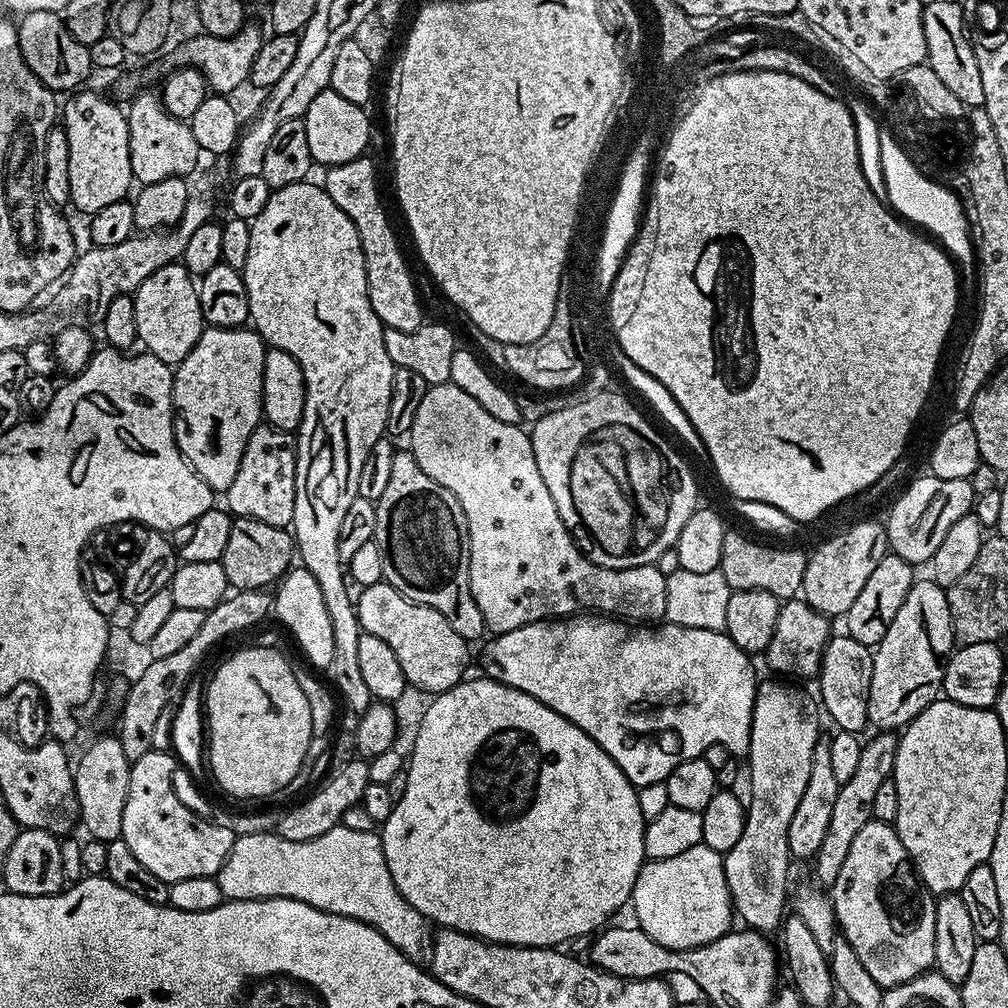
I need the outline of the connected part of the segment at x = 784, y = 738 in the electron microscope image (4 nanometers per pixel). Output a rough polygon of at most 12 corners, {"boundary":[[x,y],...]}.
{"boundary":[[761,683],[744,829],[723,853],[737,917],[786,919],[788,835],[821,739],[818,704]]}

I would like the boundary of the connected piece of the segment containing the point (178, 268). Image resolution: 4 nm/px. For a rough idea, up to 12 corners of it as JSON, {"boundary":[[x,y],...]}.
{"boundary":[[183,263],[132,296],[138,340],[170,366],[206,327]]}

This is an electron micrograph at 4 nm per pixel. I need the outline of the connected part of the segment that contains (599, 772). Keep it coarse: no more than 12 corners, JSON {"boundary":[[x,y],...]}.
{"boundary":[[433,695],[378,832],[402,898],[523,948],[592,936],[646,863],[574,722]]}

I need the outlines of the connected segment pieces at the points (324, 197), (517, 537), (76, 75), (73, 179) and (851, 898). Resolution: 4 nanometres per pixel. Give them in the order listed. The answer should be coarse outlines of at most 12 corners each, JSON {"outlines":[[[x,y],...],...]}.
{"outlines":[[[319,183],[273,191],[251,327],[302,366],[294,548],[343,707],[374,701],[338,530],[397,367],[358,230]],[[429,387],[410,451],[458,498],[489,633],[664,616],[655,564],[562,522],[523,427]],[[25,12],[16,29],[26,66],[68,94],[93,68],[61,13]],[[99,91],[69,95],[70,204],[85,214],[134,188],[128,118]],[[893,825],[830,886],[839,935],[887,990],[935,965],[937,897]]]}

